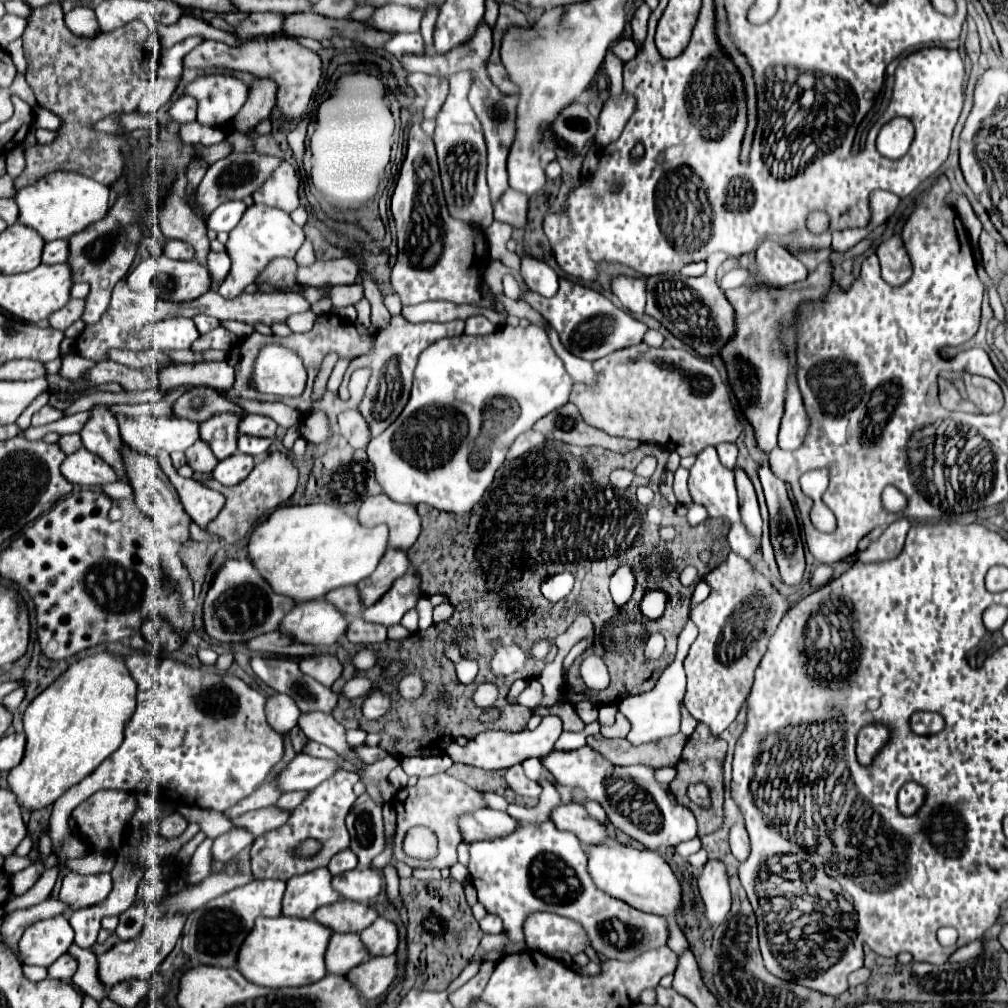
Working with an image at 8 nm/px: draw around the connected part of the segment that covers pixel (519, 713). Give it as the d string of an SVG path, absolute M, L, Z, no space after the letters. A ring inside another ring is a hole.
M501 678L501 682L497 682L499 686L499 702L497 706L503 708L503 730L513 730L513 732L521 732L527 726L529 720L529 710L525 706L511 706L507 702L507 680Z

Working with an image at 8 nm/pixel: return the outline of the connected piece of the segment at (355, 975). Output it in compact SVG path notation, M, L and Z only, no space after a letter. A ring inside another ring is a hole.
M373 956L371 960L355 966L355 970L349 972L351 982L363 990L363 998L377 1000L383 998L397 978L397 956Z

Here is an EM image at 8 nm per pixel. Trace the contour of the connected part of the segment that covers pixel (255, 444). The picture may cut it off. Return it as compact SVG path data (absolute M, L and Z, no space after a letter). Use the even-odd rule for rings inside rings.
M239 436L239 440L237 440L239 452L255 456L255 458L261 458L263 454L267 454L269 448L271 448L271 444L273 444L273 440L255 438L255 436Z

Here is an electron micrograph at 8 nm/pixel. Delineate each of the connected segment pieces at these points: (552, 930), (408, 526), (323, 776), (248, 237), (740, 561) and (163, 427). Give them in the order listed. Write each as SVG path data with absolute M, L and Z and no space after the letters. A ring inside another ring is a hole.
M539 912L527 918L525 942L531 950L543 954L567 952L571 956L585 952L585 948L591 946L591 940L579 922L551 912Z
M387 494L369 496L359 508L359 522L363 526L387 524L389 526L389 546L401 546L403 550L411 548L421 534L421 516L411 504L399 504L387 498Z
M297 754L295 760L275 778L277 788L281 792L313 790L321 782L329 780L341 768L341 760L347 760L347 758L339 756L335 760L323 760L323 758L311 758L305 754Z
M253 204L245 210L241 222L229 232L227 240L227 254L231 256L231 272L227 278L221 282L217 292L223 298L237 298L249 284L255 282L259 270L267 266L271 258L277 256L287 256L293 258L295 252L301 248L305 236L303 230L291 220L291 216L279 208L271 208L265 204Z
M729 552L725 562L713 568L705 580L713 590L707 600L691 610L691 620L697 624L699 636L685 658L685 706L697 722L707 724L709 730L719 736L747 700L753 686L753 672L789 606L767 578L755 572L751 564L735 552Z
M159 416L153 422L153 444L165 452L185 452L199 440L199 424L177 416Z

